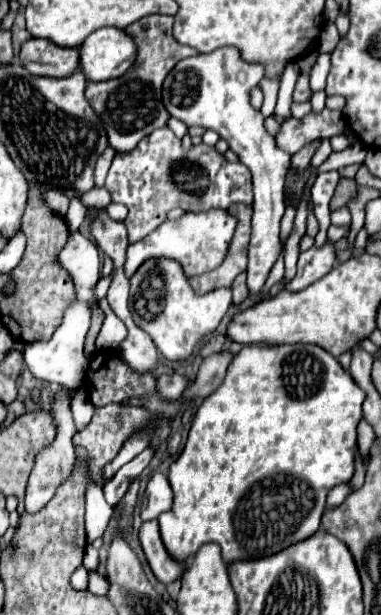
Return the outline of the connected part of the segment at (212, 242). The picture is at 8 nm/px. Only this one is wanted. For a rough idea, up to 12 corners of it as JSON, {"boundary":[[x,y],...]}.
{"boundary":[[226,210],[166,220],[128,246],[130,278],[148,258],[186,276],[222,262],[236,218]]}

